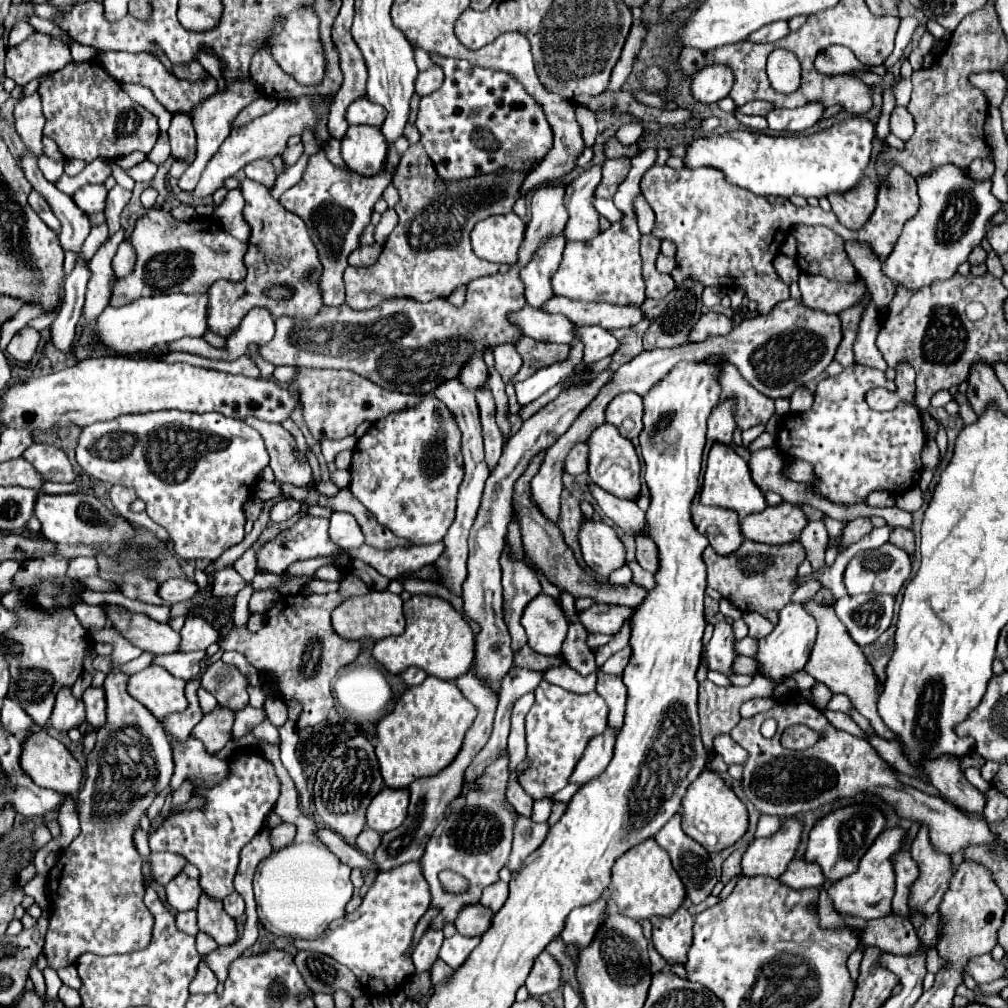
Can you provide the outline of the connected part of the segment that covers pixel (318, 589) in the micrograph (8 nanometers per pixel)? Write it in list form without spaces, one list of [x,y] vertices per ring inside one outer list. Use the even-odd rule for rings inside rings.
[[[315,579],[315,581],[311,581],[307,587],[313,589],[315,593],[329,593],[329,591],[337,591],[337,589],[339,589],[339,583],[331,583],[331,581],[319,581],[319,579]]]

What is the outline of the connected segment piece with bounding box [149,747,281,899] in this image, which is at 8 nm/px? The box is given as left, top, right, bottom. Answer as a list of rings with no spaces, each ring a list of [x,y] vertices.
[[[237,749],[231,759],[229,759],[229,775],[213,785],[213,787],[201,787],[195,793],[197,797],[205,799],[205,805],[201,809],[191,809],[191,811],[181,811],[173,817],[169,817],[161,827],[153,829],[149,833],[149,849],[151,851],[171,851],[181,857],[185,857],[189,863],[193,863],[199,869],[199,883],[201,887],[213,897],[213,899],[225,899],[231,895],[233,889],[233,877],[237,873],[239,865],[239,851],[243,845],[251,841],[253,835],[261,831],[265,825],[267,813],[275,807],[279,795],[281,795],[281,781],[275,775],[273,765],[263,757],[259,749]]]

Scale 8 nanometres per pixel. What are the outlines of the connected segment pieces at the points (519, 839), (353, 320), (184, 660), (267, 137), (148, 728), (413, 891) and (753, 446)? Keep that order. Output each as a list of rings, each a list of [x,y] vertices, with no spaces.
[[[519,817],[517,825],[515,825],[515,839],[513,839],[513,853],[509,857],[509,863],[507,867],[511,871],[515,871],[523,859],[533,853],[543,841],[545,841],[545,835],[549,831],[549,825],[547,823],[535,823],[527,817]]]
[[[545,183],[537,187],[531,199],[533,219],[527,223],[519,261],[509,267],[507,273],[471,281],[461,309],[453,309],[447,299],[421,303],[407,297],[391,297],[381,305],[363,311],[349,309],[347,305],[321,307],[321,311],[309,319],[279,317],[275,321],[275,337],[269,343],[259,345],[259,355],[273,365],[349,369],[389,391],[413,395],[433,393],[441,381],[459,377],[461,365],[473,353],[483,353],[485,347],[497,347],[501,343],[515,343],[517,337],[521,337],[507,321],[507,313],[525,305],[517,271],[529,261],[533,249],[537,249],[545,237],[565,227],[569,213],[563,205],[563,197],[563,183]]]
[[[171,653],[171,655],[155,655],[153,665],[161,665],[167,669],[171,675],[181,677],[185,681],[193,679],[199,673],[199,661],[203,659],[205,653]]]
[[[309,95],[309,97],[299,97],[291,101],[281,101],[271,113],[265,113],[241,127],[233,127],[231,135],[223,141],[219,151],[211,157],[207,163],[197,187],[191,191],[193,197],[209,197],[217,189],[225,185],[229,177],[233,177],[239,169],[243,169],[247,163],[259,159],[259,157],[277,157],[285,151],[285,141],[291,135],[301,135],[305,129],[313,131],[313,121],[317,121],[317,109],[313,109],[313,99],[319,99],[321,95]]]
[[[109,673],[105,677],[103,689],[107,695],[107,723],[97,731],[95,749],[87,755],[87,777],[79,791],[77,803],[81,833],[63,851],[63,855],[59,855],[57,863],[49,871],[47,891],[53,899],[53,917],[49,919],[43,951],[47,955],[47,963],[53,969],[73,965],[81,953],[131,953],[145,949],[151,943],[153,915],[143,903],[143,859],[133,845],[133,829],[139,825],[141,815],[147,811],[153,799],[169,785],[169,779],[173,775],[173,755],[159,719],[153,717],[145,705],[127,693],[127,679],[129,675],[125,673]]]
[[[409,863],[389,873],[377,873],[375,883],[369,887],[363,903],[345,917],[333,921],[329,929],[313,939],[297,939],[297,951],[317,951],[333,957],[341,965],[347,965],[363,987],[369,987],[369,995],[393,993],[405,979],[413,975],[413,961],[405,957],[417,921],[429,909],[429,885],[421,877],[421,865]]]
[[[761,433],[755,441],[751,441],[749,443],[749,451],[757,451],[757,449],[763,449],[765,445],[775,445],[775,435],[771,435],[771,433]]]

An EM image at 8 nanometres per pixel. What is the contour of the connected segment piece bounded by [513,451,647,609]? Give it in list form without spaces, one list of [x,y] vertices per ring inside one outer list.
[[[541,451],[537,453],[525,473],[517,479],[517,485],[515,485],[515,493],[513,493],[513,507],[515,507],[515,521],[519,523],[519,529],[521,529],[521,543],[523,543],[523,555],[525,555],[525,561],[531,561],[539,571],[543,571],[543,575],[547,577],[549,583],[553,583],[555,587],[559,587],[561,591],[567,591],[571,593],[575,599],[579,597],[591,597],[595,603],[607,603],[607,605],[625,605],[625,607],[637,607],[643,599],[645,599],[645,593],[647,589],[643,587],[637,587],[633,583],[625,585],[625,587],[615,587],[615,585],[609,585],[609,583],[601,583],[601,581],[595,581],[591,575],[587,575],[587,571],[583,571],[573,555],[573,551],[569,549],[569,545],[563,541],[563,535],[561,531],[557,529],[557,525],[549,525],[549,521],[545,521],[545,515],[539,511],[539,507],[531,501],[531,479],[537,475],[543,459],[545,459],[545,453],[547,451]]]

